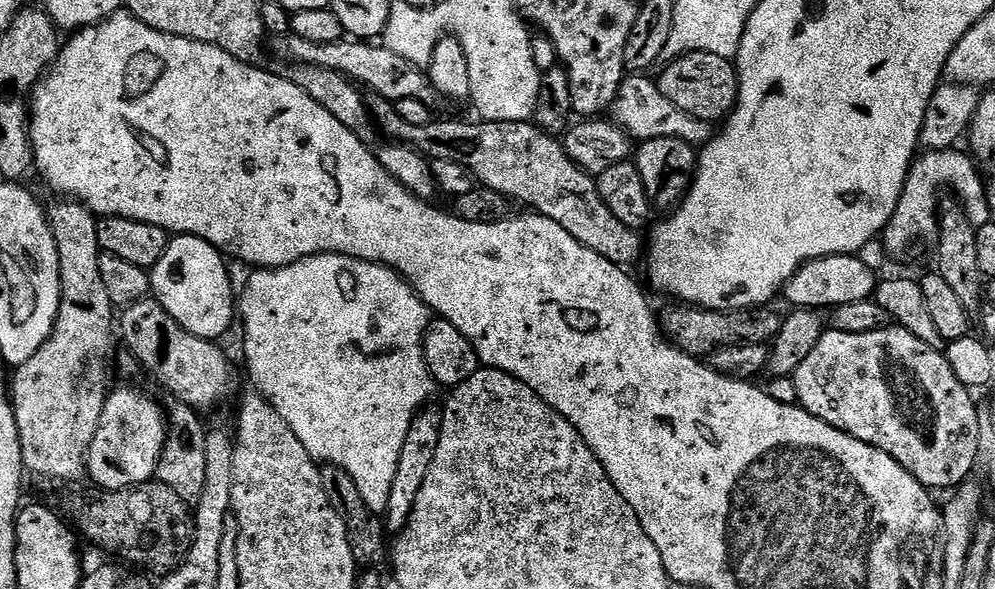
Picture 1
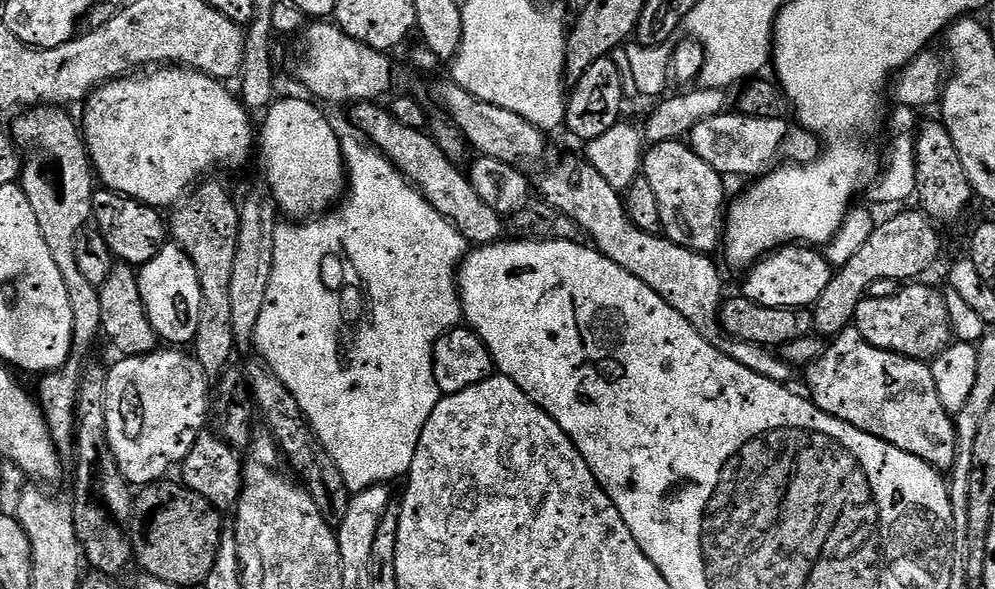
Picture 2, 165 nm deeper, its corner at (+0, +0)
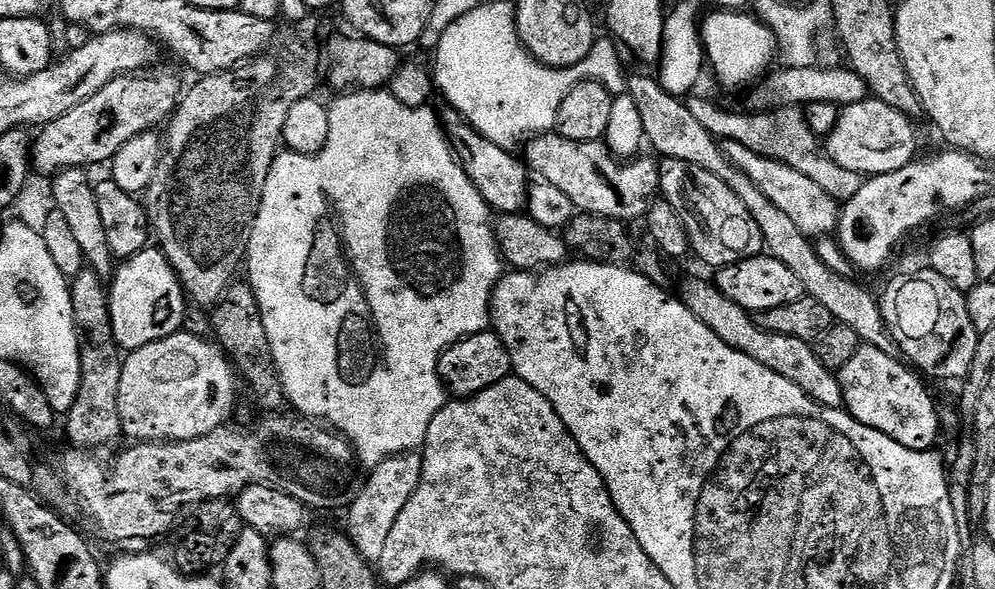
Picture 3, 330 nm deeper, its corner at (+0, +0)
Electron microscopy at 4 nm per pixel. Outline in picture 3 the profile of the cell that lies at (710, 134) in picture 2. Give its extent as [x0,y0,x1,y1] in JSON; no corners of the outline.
[826,98,920,176]

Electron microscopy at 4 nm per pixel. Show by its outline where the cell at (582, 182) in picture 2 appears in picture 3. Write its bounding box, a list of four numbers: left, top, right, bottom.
[678,279,844,408]

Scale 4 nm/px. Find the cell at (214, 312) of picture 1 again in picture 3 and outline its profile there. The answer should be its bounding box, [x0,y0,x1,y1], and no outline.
[108,246,184,353]

